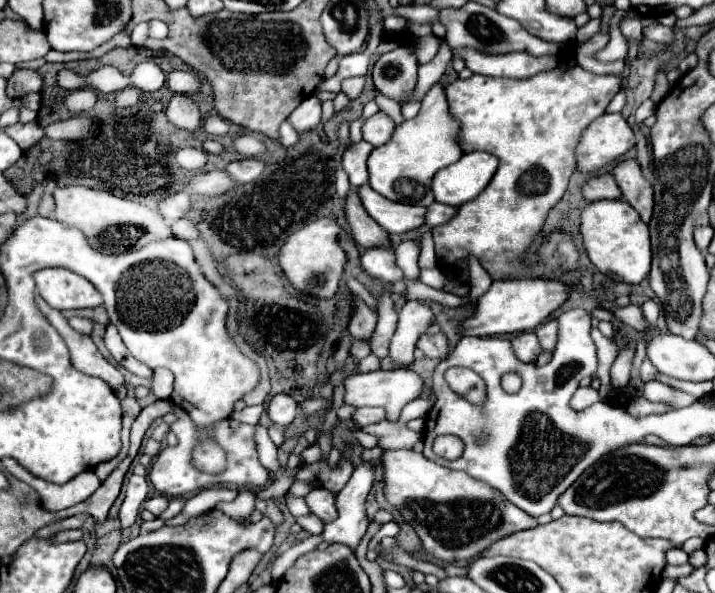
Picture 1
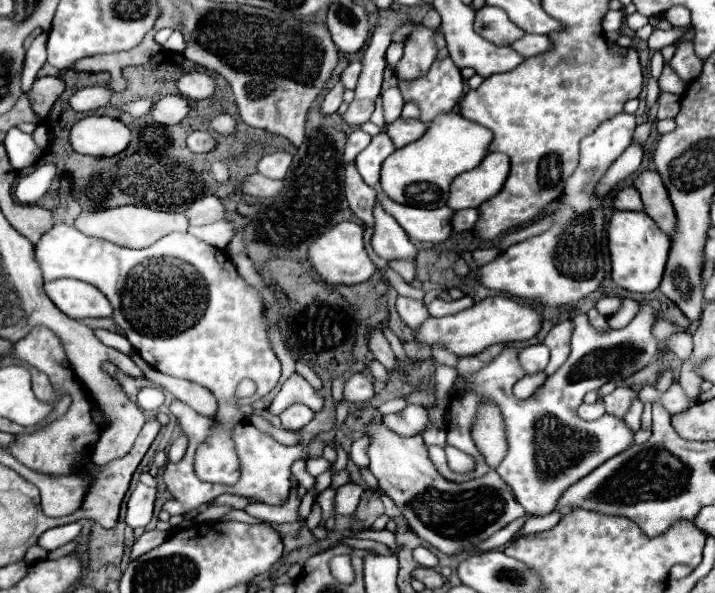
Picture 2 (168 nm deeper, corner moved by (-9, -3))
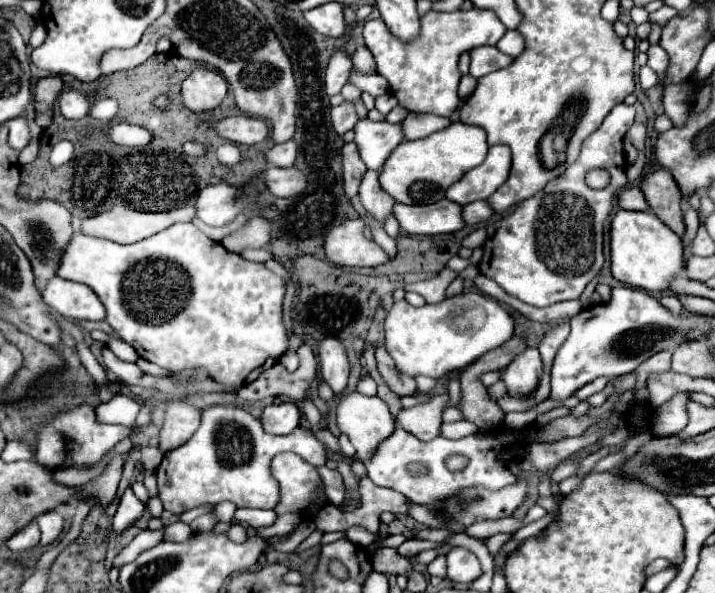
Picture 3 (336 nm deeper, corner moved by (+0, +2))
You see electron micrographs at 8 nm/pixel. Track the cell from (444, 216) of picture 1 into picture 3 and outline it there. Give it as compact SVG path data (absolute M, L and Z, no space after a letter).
M471 202L463 208L463 218L467 224L479 224L493 216L493 208L487 202Z

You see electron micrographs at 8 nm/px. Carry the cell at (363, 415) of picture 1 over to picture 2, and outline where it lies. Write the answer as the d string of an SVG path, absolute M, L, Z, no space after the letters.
M406 405L400 413L382 417L382 423L390 431L394 431L402 437L410 437L410 435L424 431L426 421L428 421L428 411L422 405Z

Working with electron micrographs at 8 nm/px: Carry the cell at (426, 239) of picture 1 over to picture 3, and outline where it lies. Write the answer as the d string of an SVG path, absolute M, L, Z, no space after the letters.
M367 170L359 188L359 196L367 212L371 212L377 220L385 220L393 212L395 200L381 188L379 174L379 170Z

